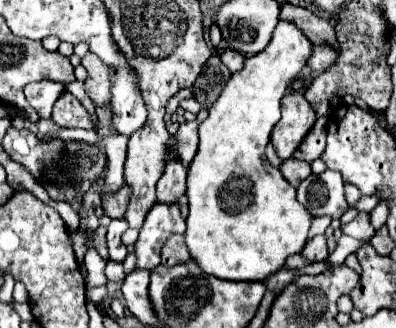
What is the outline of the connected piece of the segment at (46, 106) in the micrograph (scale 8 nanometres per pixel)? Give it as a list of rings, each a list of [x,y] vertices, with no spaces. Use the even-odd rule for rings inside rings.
[[[36,81],[24,87],[24,93],[30,105],[40,113],[42,119],[50,119],[52,107],[64,91],[66,91],[66,85],[56,81]]]

